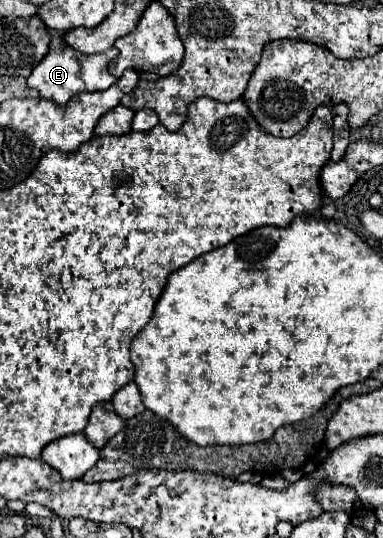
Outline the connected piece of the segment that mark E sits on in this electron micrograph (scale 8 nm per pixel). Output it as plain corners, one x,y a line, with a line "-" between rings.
69,46
61,50
51,50
31,72
27,84
39,90
41,98
53,100
57,104
67,104
79,92
97,92
107,90
117,82
115,76
109,74
109,58
105,54
83,54

